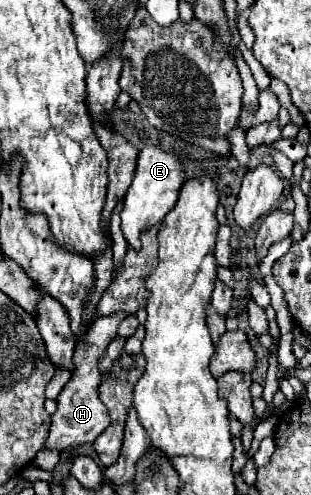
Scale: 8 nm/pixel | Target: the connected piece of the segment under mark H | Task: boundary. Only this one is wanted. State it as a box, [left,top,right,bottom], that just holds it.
[45,314,129,452]

